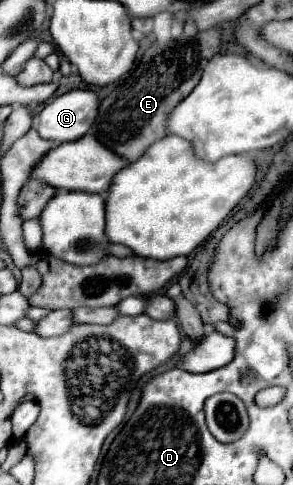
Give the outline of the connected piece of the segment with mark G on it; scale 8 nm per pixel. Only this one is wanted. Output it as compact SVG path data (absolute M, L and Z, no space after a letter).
M71 90L41 110L37 132L45 140L73 142L87 134L91 122L95 122L97 108L99 98L95 92Z

